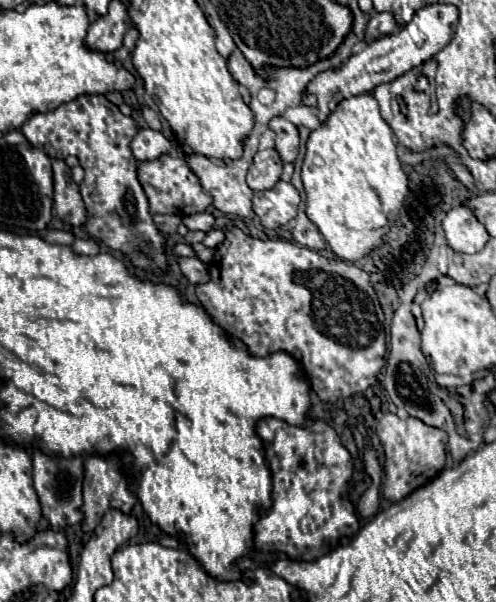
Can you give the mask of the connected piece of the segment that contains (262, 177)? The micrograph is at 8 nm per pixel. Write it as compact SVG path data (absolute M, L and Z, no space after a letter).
M264 150L254 156L254 164L248 170L246 184L258 192L258 190L270 190L276 186L282 174L282 160L278 160L278 152Z

